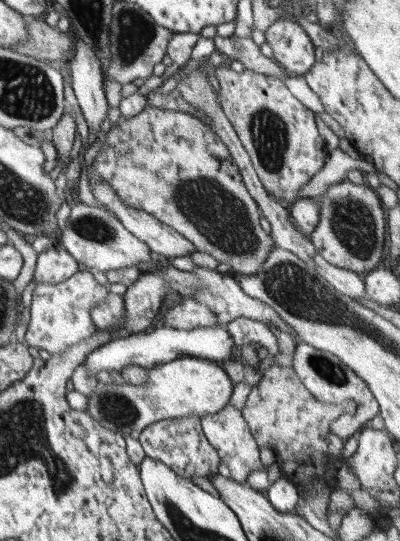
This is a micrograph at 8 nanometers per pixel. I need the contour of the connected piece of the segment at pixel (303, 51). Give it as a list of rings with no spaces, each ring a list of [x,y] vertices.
[[[280,18],[264,31],[266,42],[274,51],[272,60],[284,71],[304,76],[312,69],[316,63],[315,46],[298,22]]]

